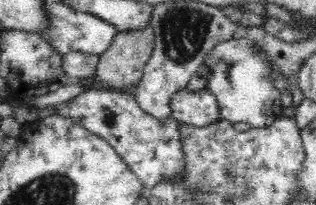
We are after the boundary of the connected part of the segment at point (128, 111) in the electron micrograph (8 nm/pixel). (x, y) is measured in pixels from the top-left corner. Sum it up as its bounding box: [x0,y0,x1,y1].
[40,88,184,188]

